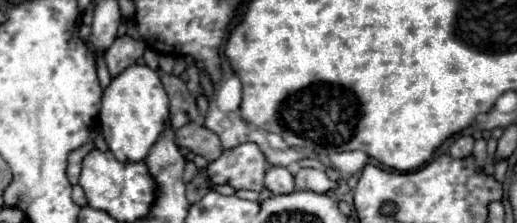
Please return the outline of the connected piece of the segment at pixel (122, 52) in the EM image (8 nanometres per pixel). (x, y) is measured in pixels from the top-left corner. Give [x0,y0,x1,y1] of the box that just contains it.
[104,36,146,78]

